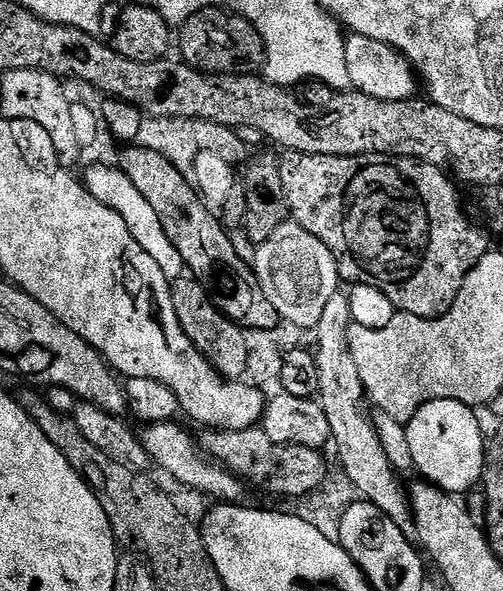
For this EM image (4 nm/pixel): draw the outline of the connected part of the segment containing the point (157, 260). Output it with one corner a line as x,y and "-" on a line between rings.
115,165
92,166
85,174
82,174
82,181
84,187
94,196
94,200
106,204
106,208
118,212
118,216
126,220
126,228
130,228
130,236
134,236
134,240
142,244
142,248
154,259
154,264
162,268
162,272
169,280
185,277
186,267
182,256
178,256
178,248
174,248
174,244
170,244
170,240
161,231
160,221
154,208
150,208
150,204
142,200
142,192
138,192
134,184
130,184
130,180
120,169

